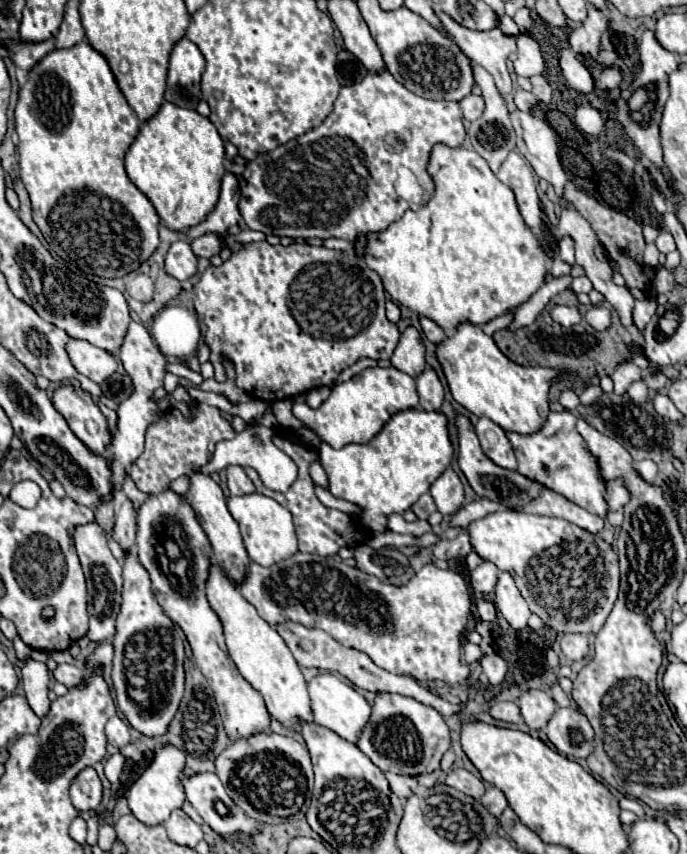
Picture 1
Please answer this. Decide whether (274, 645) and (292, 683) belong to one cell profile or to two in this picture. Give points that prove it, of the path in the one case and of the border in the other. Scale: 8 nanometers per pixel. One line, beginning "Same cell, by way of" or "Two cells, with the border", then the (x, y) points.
Same cell, by way of (284, 664)

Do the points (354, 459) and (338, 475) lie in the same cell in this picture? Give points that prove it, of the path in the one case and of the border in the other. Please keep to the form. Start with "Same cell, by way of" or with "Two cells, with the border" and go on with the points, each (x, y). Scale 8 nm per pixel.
Same cell, by way of (346, 467)

